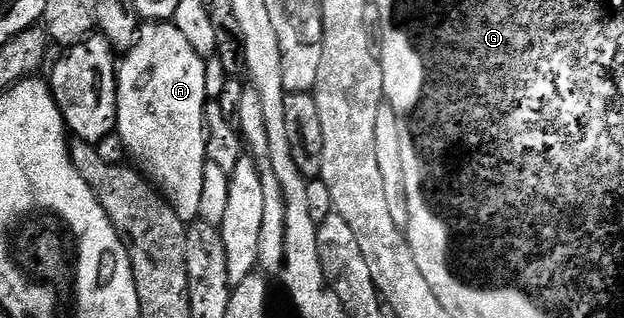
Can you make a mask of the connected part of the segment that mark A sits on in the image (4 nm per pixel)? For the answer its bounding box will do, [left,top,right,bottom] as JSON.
[115,21,210,223]

